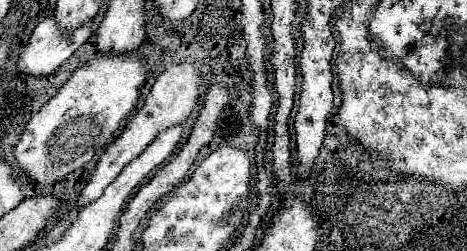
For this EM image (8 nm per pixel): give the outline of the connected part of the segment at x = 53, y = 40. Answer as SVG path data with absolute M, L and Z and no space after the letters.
M45 17L29 37L29 43L23 47L17 71L23 75L49 75L63 61L67 61L91 35L91 23L83 25L77 31L61 33L53 17Z

